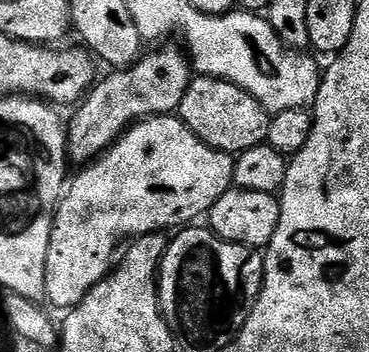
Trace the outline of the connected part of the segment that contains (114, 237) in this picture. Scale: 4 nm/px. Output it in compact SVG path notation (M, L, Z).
M167 115L148 117L130 126L101 157L94 158L79 173L82 174L75 181L73 178L69 182L54 212L52 239L48 243L46 301L61 311L69 311L81 303L84 295L110 274L127 239L166 229L174 231L197 222L194 221L197 217L205 218L220 195L234 185L234 157L208 147L208 143L201 141L181 117Z

